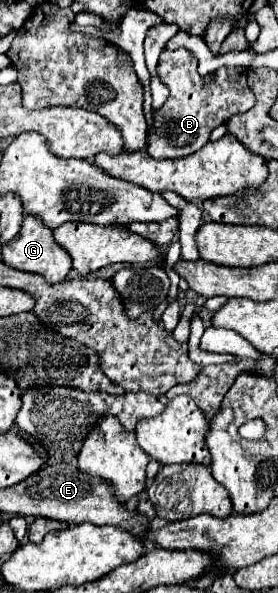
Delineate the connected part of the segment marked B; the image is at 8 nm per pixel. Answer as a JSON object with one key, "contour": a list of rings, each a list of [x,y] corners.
{"contour":[[[163,49],[157,63],[157,77],[169,89],[169,97],[161,109],[153,111],[153,127],[147,137],[147,153],[155,159],[177,159],[199,151],[215,127],[227,123],[229,117],[245,113],[255,105],[255,95],[247,85],[245,67],[219,67],[207,83],[197,73],[197,57],[187,49]]]}

